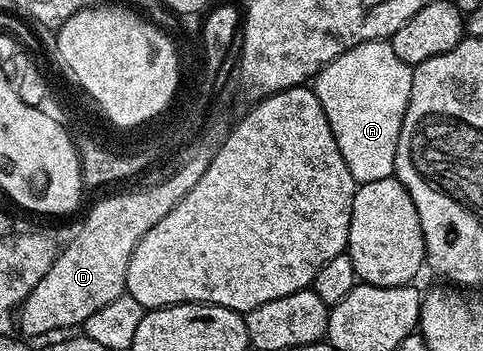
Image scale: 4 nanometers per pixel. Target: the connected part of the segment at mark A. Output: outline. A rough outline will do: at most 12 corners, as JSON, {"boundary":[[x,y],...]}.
{"boundary":[[365,41],[313,78],[358,184],[395,176],[413,68]]}

